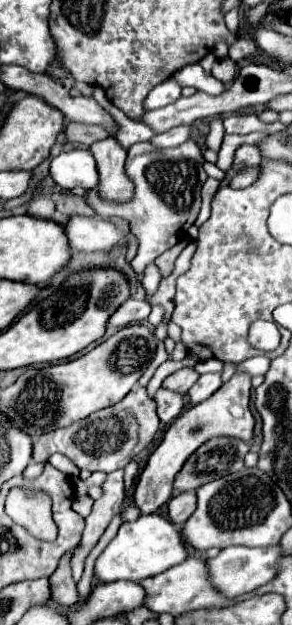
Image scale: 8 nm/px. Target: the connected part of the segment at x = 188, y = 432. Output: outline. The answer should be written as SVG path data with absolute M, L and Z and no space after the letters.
M234 374L230 382L222 384L222 388L216 394L188 408L182 416L178 416L170 424L162 444L152 452L152 456L148 458L140 474L140 480L134 490L134 506L140 508L142 514L156 512L164 502L172 498L174 476L180 472L180 468L184 466L188 456L192 456L192 452L196 452L204 442L220 436L230 436L230 438L238 438L242 442L252 444L254 426L256 426L256 420L250 412L250 378L246 374Z

